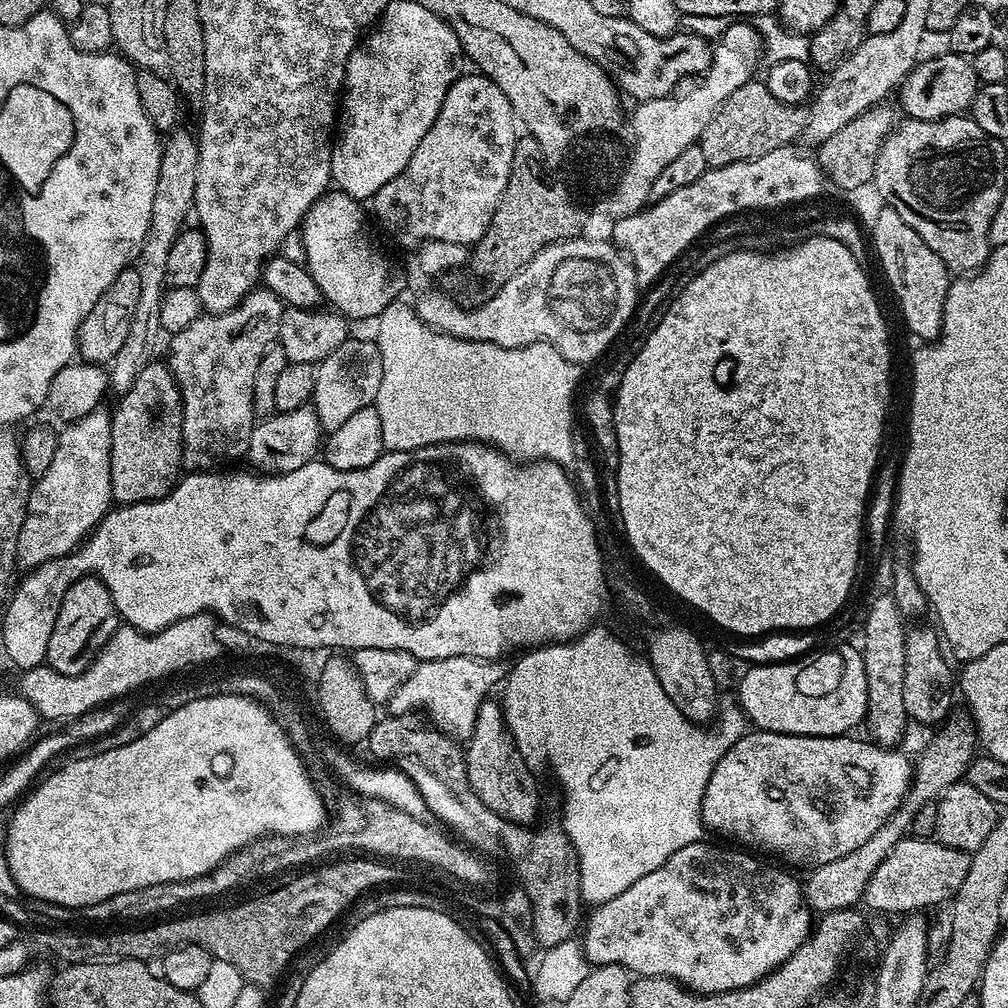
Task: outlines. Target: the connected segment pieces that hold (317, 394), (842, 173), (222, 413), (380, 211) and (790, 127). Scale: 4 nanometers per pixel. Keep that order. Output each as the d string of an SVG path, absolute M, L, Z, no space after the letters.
M349 338L346 342L342 342L342 346L338 346L338 350L326 354L326 358L315 365L315 369L316 381L314 382L310 406L318 414L318 422L325 433L338 430L338 426L342 426L342 422L348 421L353 414L358 414L358 410L375 405L378 398L378 386L382 386L382 354L375 339L356 340L356 338Z
M883 104L869 108L817 147L817 160L831 185L833 183L842 189L842 192L847 192L861 184L873 181L873 168L876 165L877 155L885 138L895 131L898 122L895 112L889 106Z
M257 286L242 298L238 306L225 312L201 314L197 320L190 322L186 330L171 337L172 345L168 348L166 363L171 370L176 384L180 388L180 397L184 413L182 414L182 446L184 447L185 469L203 472L215 469L223 460L236 460L247 457L250 446L250 434L258 423L254 410L254 374L262 354L273 347L280 338L280 323L285 310L285 303L263 286Z
M472 70L469 76L468 73L461 74L450 86L450 90L446 90L446 98L442 98L442 108L438 110L434 124L430 126L430 130L426 130L426 138L422 138L422 142L418 142L418 150L414 150L414 154L410 154L410 162L406 162L402 174L390 178L390 182L386 182L386 186L382 186L382 190L373 194L370 208L372 207L376 211L377 222L400 244L416 246L425 240L437 240L438 242L458 242L459 244L474 246L486 234L486 230L494 218L494 210L506 190L506 182L512 173L512 159L516 149L517 135L518 119L516 111L510 106L510 98L506 98L506 94L502 94L502 90L498 90L498 86L490 77L481 74L479 71Z
M749 82L738 86L738 90L726 98L714 118L710 118L706 130L702 130L698 143L709 168L746 162L799 141L808 121L808 113L809 109L799 104L778 102L763 82Z

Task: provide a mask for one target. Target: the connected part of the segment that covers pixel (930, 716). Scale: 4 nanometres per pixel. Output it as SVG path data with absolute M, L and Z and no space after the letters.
M928 622L917 623L915 626L909 627L904 634L906 638L906 678L902 685L902 703L906 706L909 721L916 723L917 720L920 724L939 726L949 719L950 713L953 711L951 708L952 690L954 694L954 672L952 676L952 668L948 665L949 657L946 652L946 657L944 657L944 652L940 649L940 644L942 645L941 633L931 623L929 623L930 625L924 623Z

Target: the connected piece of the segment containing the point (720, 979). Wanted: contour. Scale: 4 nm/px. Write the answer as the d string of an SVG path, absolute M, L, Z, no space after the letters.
M707 842L682 846L682 850L670 854L670 858L666 858L666 862L662 866L658 866L658 870L646 874L646 878L638 878L638 882L634 882L634 886L630 886L626 890L622 890L622 894L610 898L610 902L595 905L589 911L592 913L587 913L586 923L582 928L582 932L584 930L583 953L587 957L589 965L620 964L621 967L636 976L665 976L678 981L691 992L703 992L705 996L713 996L715 992L729 992L735 988L748 988L780 968L808 940L808 934L814 927L814 913L804 901L804 889L799 879L796 881L790 873L783 872L782 869L775 868L772 864L763 864L759 860L761 857L751 851L732 848L719 848L718 845L707 844Z

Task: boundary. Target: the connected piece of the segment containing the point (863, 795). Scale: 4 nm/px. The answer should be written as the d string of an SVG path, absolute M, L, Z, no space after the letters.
M759 730L745 731L738 742L722 754L710 774L710 782L702 794L700 823L709 833L729 836L737 840L732 841L737 845L761 853L777 852L792 864L825 864L850 854L850 850L858 850L858 846L862 846L874 830L878 830L900 809L900 803L914 779L914 764L900 750L882 748L867 739L855 740L854 737L852 734L791 736Z

